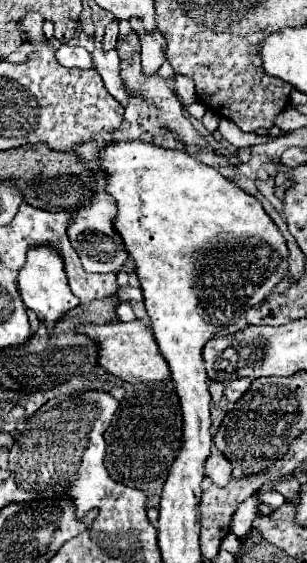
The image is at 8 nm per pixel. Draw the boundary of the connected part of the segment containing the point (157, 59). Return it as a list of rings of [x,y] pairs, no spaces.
[[[132,18],[130,24],[132,24],[134,32],[138,32],[138,36],[140,36],[140,44],[142,44],[142,70],[144,70],[144,74],[156,74],[156,70],[166,60],[166,56],[164,56],[164,50],[166,50],[164,36],[158,30],[156,32],[146,32],[138,18]]]

